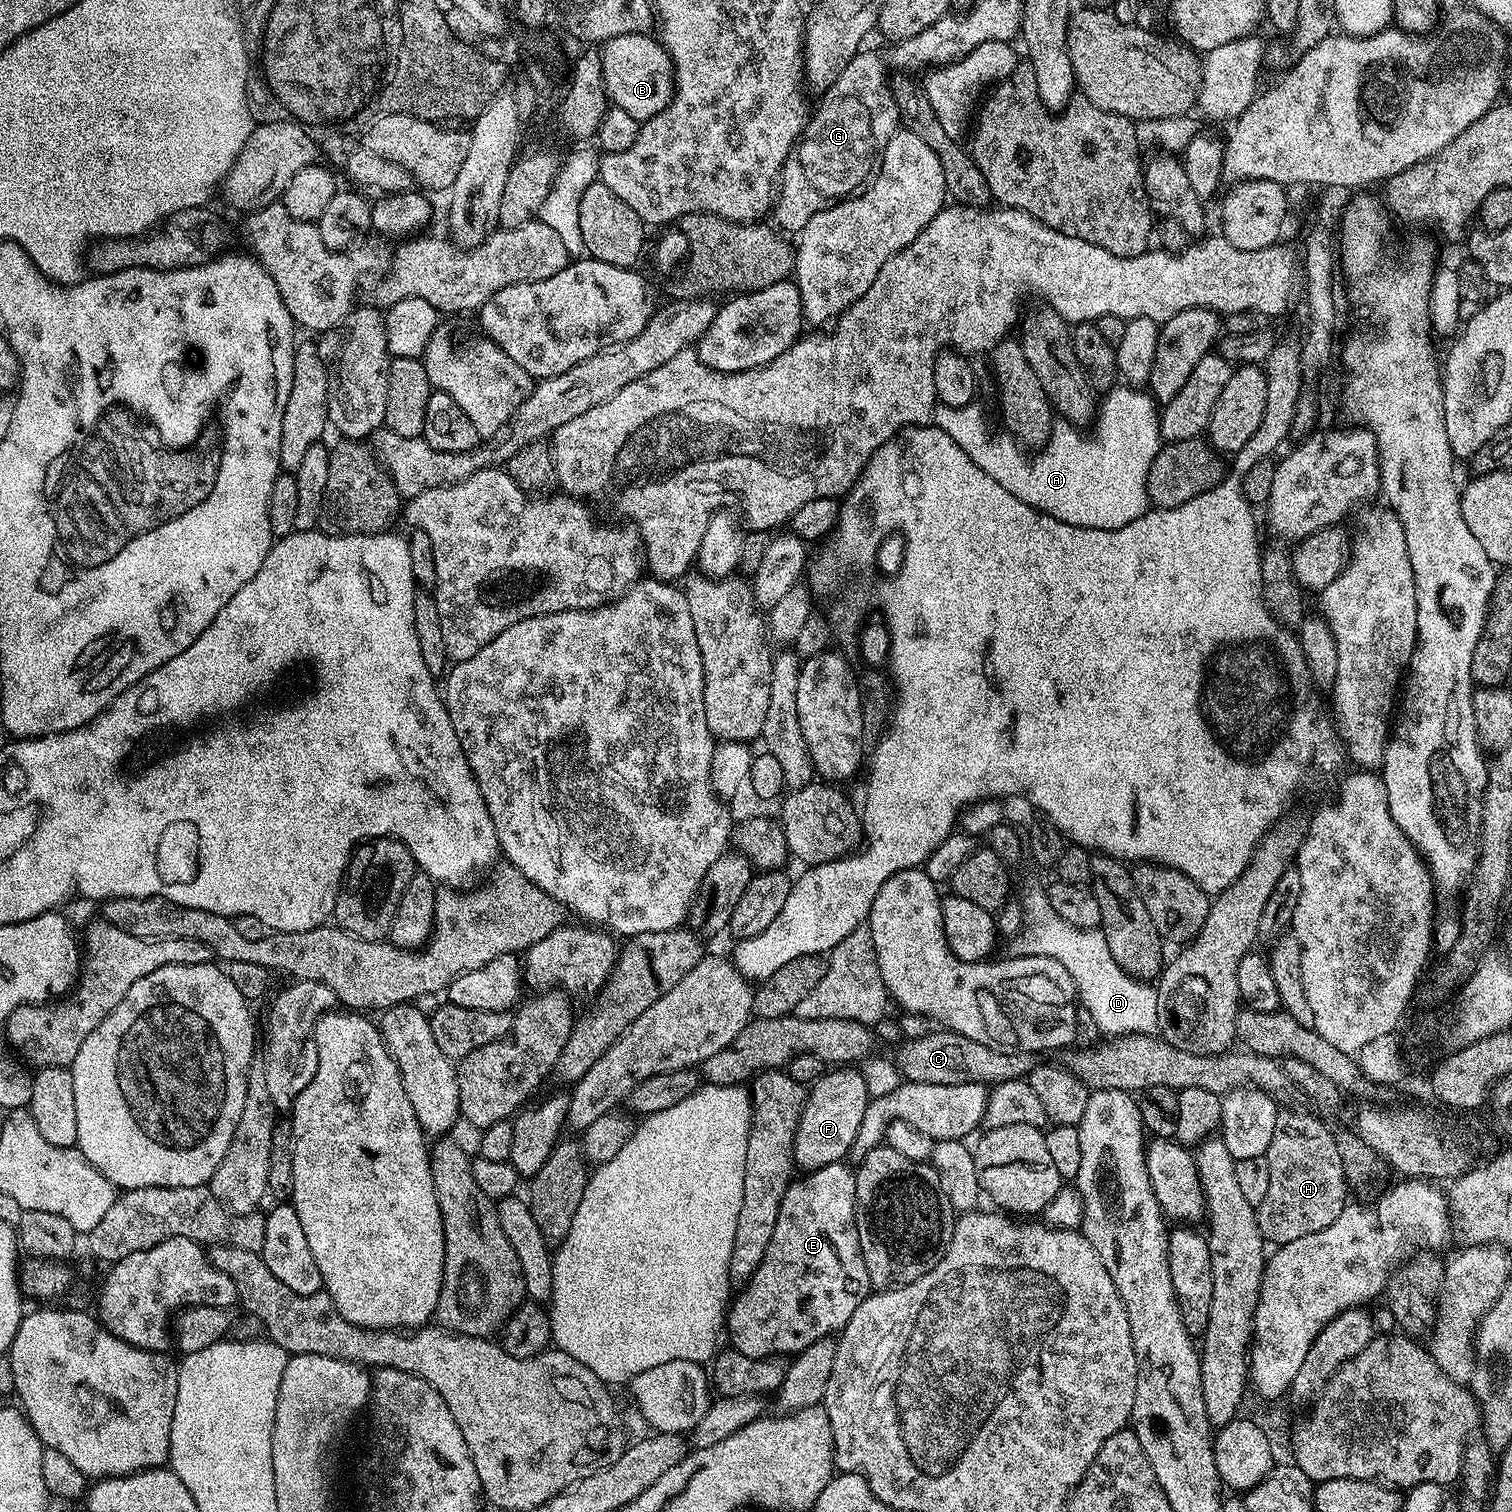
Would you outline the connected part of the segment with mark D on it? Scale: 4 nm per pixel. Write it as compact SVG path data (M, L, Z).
M1034 882L1025 886L1022 892L1022 910L1024 912L1024 934L1020 938L1020 946L1016 948L1017 955L1019 956L1052 956L1055 960L1060 960L1062 966L1066 966L1066 970L1070 970L1073 976L1076 977L1078 981L1078 992L1082 997L1082 1004L1088 1007L1088 1012L1092 1015L1092 1020L1101 1028L1104 1032L1109 1032L1109 1037L1112 1038L1123 1038L1126 1036L1131 1036L1133 1034L1152 1034L1157 1031L1158 1028L1158 998L1156 997L1156 988L1153 985L1148 985L1144 983L1143 979L1131 976L1125 968L1123 968L1118 961L1110 954L1109 943L1106 942L1103 931L1099 929L1082 929L1074 927L1072 923L1066 922L1060 915L1056 914L1052 905L1050 905L1050 900L1048 898L1047 889L1041 884L1038 885Z

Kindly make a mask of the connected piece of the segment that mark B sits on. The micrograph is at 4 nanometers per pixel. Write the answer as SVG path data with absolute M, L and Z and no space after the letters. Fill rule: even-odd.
M644 32L630 33L605 40L599 50L601 52L598 52L598 63L604 93L615 107L626 110L626 114L630 114L633 121L649 120L651 116L659 114L671 102L674 91L672 59L668 57L668 51L664 49L659 39L652 37L651 40Z

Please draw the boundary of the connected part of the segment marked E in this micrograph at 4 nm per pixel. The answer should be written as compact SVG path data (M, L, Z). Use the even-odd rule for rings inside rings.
M837 1162L834 1164L827 1164L826 1166L822 1166L821 1168L813 1168L807 1174L801 1175L804 1176L801 1178L793 1179L792 1183L789 1184L788 1189L786 1190L786 1194L782 1198L782 1206L778 1210L778 1222L774 1222L774 1234L770 1238L770 1246L766 1246L766 1250L764 1251L764 1257L762 1258L762 1262L758 1267L756 1267L756 1272L752 1275L752 1279L747 1281L744 1293L741 1294L740 1297L733 1299L730 1304L730 1311L726 1316L726 1336L728 1332L728 1336L732 1339L731 1347L735 1349L737 1352L741 1352L744 1356L749 1356L750 1358L754 1358L755 1360L762 1360L765 1358L775 1357L777 1354L784 1354L780 1352L790 1352L789 1354L797 1354L802 1351L806 1351L812 1343L818 1343L823 1341L825 1338L831 1337L833 1334L839 1333L847 1324L850 1322L850 1318L854 1314L854 1310L858 1310L858 1306L862 1306L862 1302L868 1297L870 1294L870 1281L868 1279L868 1271L866 1270L866 1262L862 1258L862 1250L860 1249L860 1239L858 1238L858 1230L856 1229L856 1174L855 1171L850 1167L847 1168L847 1163Z

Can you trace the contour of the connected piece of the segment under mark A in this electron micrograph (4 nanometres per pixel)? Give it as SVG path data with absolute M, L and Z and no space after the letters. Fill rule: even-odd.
M1126 384L1115 385L1105 396L1098 406L1100 416L1092 437L1082 434L1069 421L1060 420L1053 425L1047 443L1038 453L1032 457L1024 455L1024 464L1032 468L1032 500L1027 504L1064 524L1079 528L1120 529L1136 521L1150 508L1149 470L1162 447L1157 405L1151 395Z

